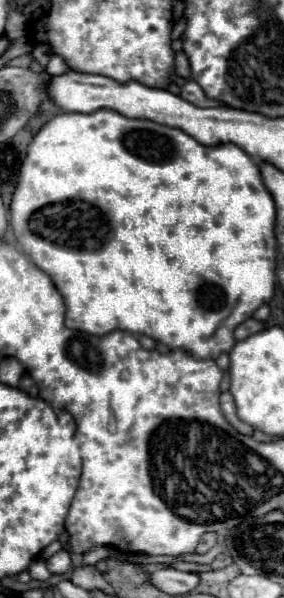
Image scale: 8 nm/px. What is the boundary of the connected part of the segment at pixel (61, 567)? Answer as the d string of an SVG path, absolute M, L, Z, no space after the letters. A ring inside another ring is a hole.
M59 550L55 556L51 556L47 560L47 568L51 574L65 574L71 570L71 558L69 558L69 552L67 550Z

